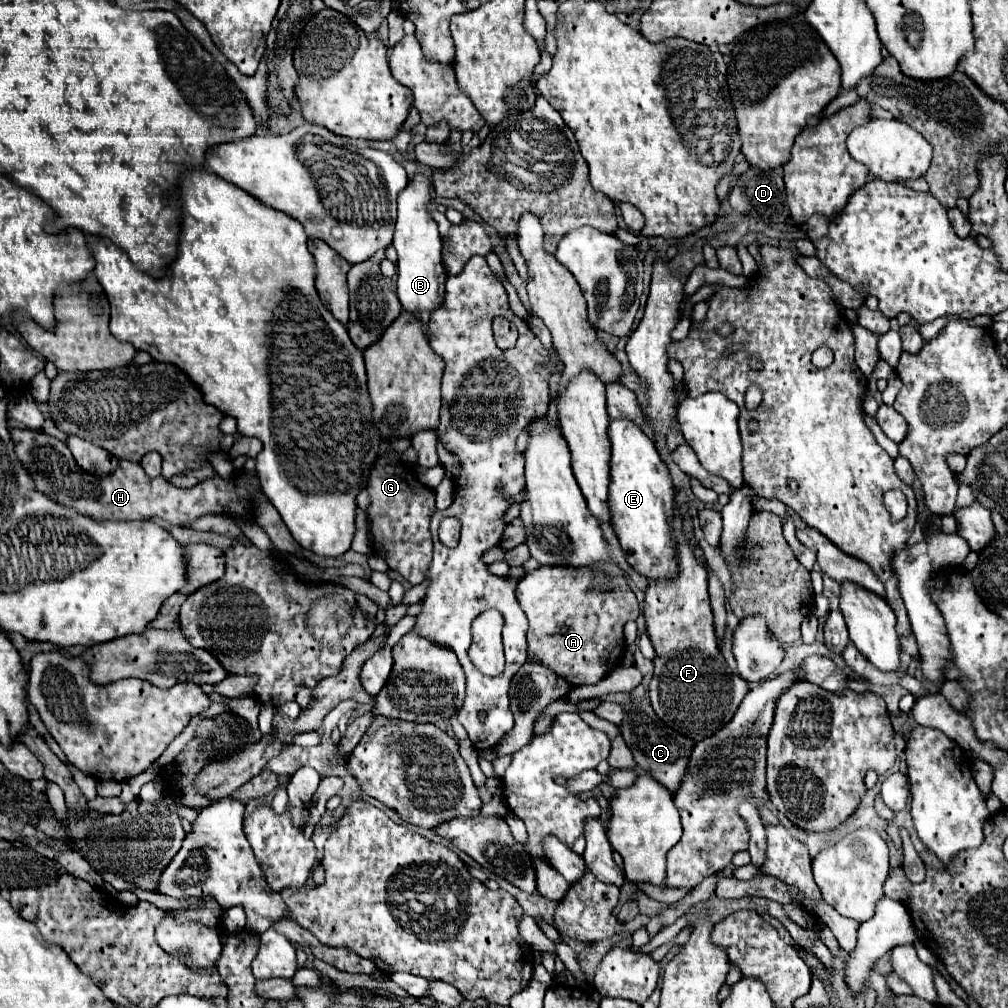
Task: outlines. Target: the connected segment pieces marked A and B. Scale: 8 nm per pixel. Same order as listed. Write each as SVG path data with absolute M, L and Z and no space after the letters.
M536 569L526 573L518 587L516 597L520 601L522 611L528 617L528 657L540 661L540 665L550 667L556 675L564 677L572 687L580 685L596 685L612 667L618 667L624 659L624 623L636 619L640 613L640 605L630 591L626 579L622 585L614 589L614 593L598 593L598 577L590 577L590 573L574 573L574 569Z
M418 173L406 189L398 195L398 219L396 219L396 231L394 231L394 249L398 251L398 299L402 303L402 309L420 315L420 313L434 313L442 305L444 299L444 283L446 273L442 267L442 239L438 233L436 221L426 211L426 203L430 199L428 191L428 179Z

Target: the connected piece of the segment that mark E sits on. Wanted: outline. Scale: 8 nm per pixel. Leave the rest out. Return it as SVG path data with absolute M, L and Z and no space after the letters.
M610 419L610 517L626 561L644 577L674 573L674 541L670 541L670 513L674 513L674 485L668 467L658 457L654 441L630 419Z

